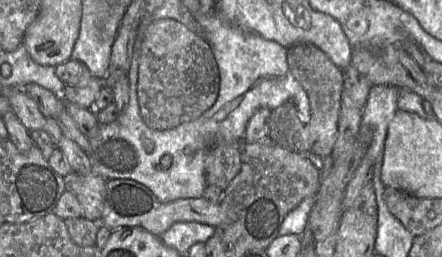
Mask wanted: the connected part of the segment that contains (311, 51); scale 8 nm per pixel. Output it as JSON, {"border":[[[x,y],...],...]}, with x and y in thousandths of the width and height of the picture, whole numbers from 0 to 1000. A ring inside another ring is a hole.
{"border":[[[667,167],[649,187],[652,257],[676,327],[695,358],[704,463],[683,479],[670,412],[649,397],[613,440],[609,541],[638,576],[699,611],[738,615],[749,599],[765,529],[778,284],[722,187],[699,167]]]}

